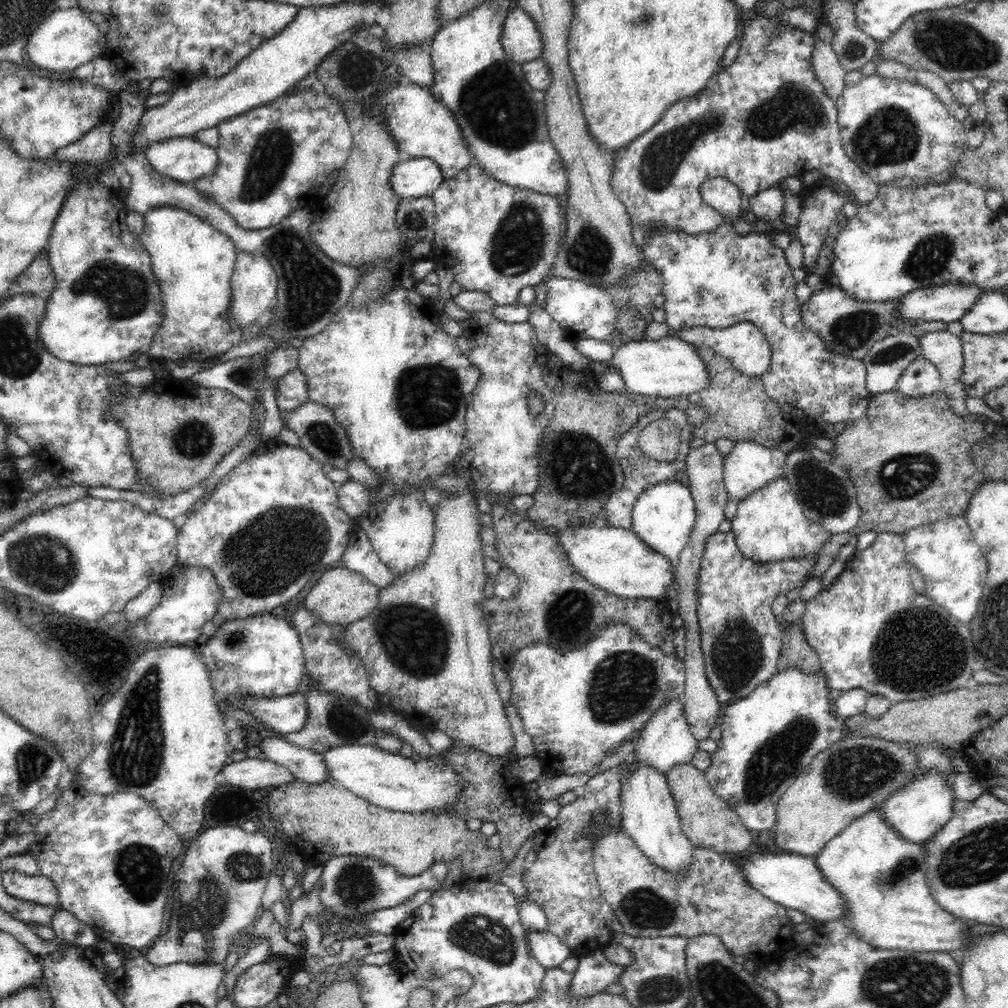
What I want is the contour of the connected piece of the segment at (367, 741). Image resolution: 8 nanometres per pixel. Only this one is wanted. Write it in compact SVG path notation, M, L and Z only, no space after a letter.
M308 680L308 690L300 692L306 697L308 704L308 722L306 726L298 732L290 732L287 735L280 735L282 739L294 744L299 748L304 748L312 752L318 752L324 755L326 752L337 748L337 746L346 746L356 744L362 746L376 745L377 728L368 718L369 711L363 706L359 706L355 700L341 696L341 694L328 694L323 690L318 690L313 683Z

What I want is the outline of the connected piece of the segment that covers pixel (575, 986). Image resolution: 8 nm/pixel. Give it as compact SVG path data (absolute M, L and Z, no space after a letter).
M600 950L589 952L578 959L578 967L572 974L572 984L568 988L570 997L592 996L604 992L624 972L623 966L610 962Z

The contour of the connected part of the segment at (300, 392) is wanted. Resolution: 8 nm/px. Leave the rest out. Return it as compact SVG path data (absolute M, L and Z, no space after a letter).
M300 367L293 368L274 382L276 401L281 414L288 414L307 404L306 375Z

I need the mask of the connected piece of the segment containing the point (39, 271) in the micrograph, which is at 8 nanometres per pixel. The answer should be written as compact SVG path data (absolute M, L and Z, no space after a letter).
M44 252L16 278L16 281L11 284L8 294L10 296L16 296L16 294L48 296L54 292L54 288L56 288L56 278Z

